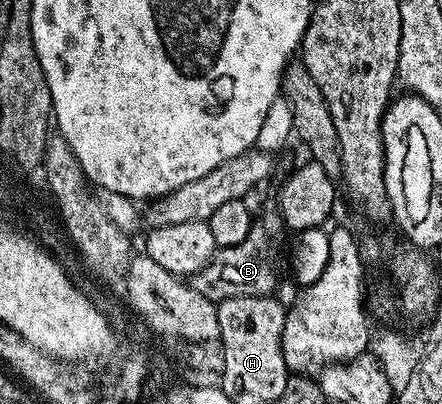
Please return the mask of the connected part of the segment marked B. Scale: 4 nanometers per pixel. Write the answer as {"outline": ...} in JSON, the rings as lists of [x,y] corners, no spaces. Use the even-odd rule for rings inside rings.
{"outline":[[[262,212],[256,218],[243,243],[235,243],[235,247],[218,249],[210,259],[209,265],[203,267],[191,278],[191,284],[199,295],[208,301],[220,303],[232,297],[268,297],[277,285],[277,260],[281,257],[281,232],[287,226],[280,212]]]}

